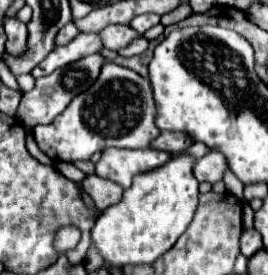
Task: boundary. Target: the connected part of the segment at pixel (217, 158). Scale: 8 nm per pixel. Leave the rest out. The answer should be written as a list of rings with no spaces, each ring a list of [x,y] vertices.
[[[209,151],[205,157],[195,161],[193,173],[197,177],[197,181],[209,181],[209,183],[217,183],[223,179],[223,173],[227,169],[225,157],[219,151]]]

